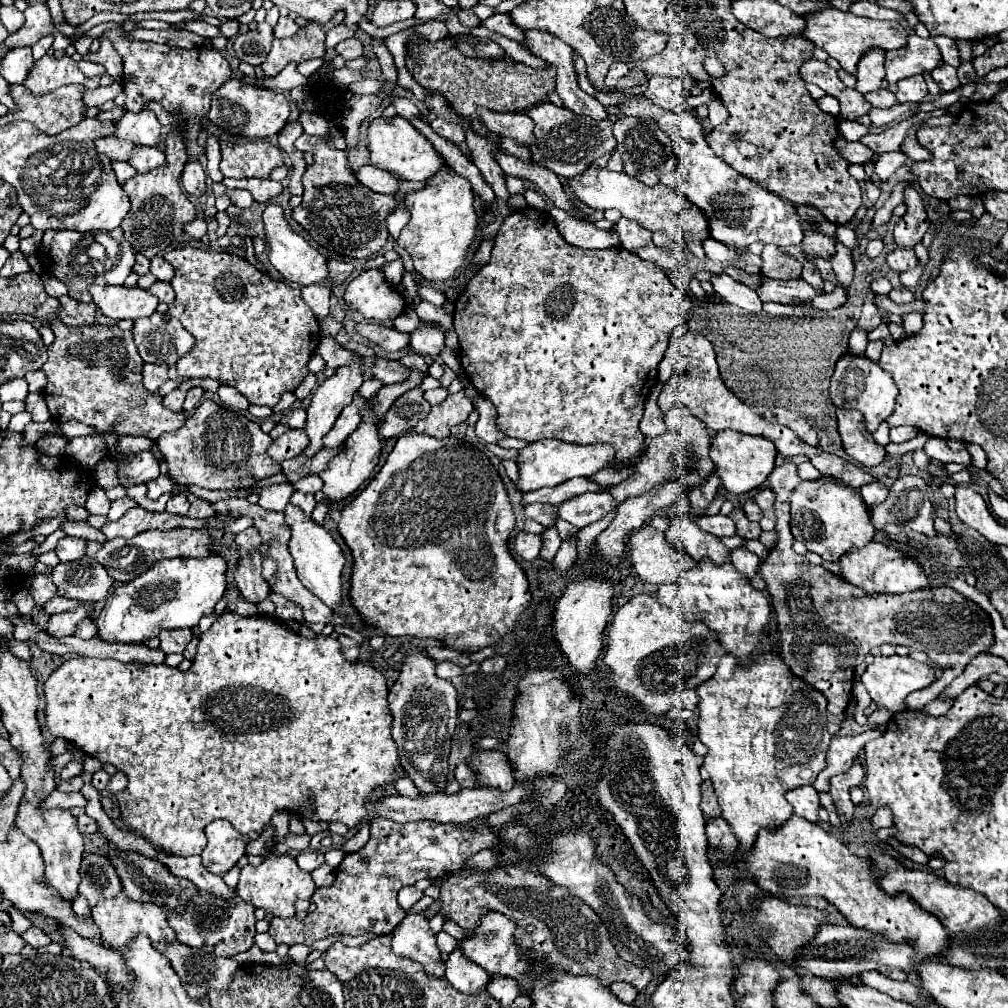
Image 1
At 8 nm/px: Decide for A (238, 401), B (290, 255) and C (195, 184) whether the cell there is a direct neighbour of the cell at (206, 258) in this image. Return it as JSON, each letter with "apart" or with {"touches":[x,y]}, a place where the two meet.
{"A":{"touches":[238,390]},"B":{"touches":[291,283]},"C":"apart"}

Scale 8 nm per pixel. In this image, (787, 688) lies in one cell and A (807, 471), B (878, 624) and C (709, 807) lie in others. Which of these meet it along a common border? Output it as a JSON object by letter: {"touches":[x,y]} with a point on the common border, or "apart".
{"A":"apart","B":{"touches":[804,681]},"C":{"touches":[715,795]}}

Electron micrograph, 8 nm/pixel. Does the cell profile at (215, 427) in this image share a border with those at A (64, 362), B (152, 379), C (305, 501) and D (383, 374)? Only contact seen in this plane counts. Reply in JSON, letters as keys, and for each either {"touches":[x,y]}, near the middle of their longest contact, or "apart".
{"A":{"touches":[173,430]},"B":"apart","C":"apart","D":"apart"}

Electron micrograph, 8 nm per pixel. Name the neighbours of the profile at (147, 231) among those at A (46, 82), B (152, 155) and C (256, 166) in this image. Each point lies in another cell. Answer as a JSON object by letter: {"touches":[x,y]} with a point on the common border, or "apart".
{"A":"apart","B":{"touches":[156,167]},"C":"apart"}

